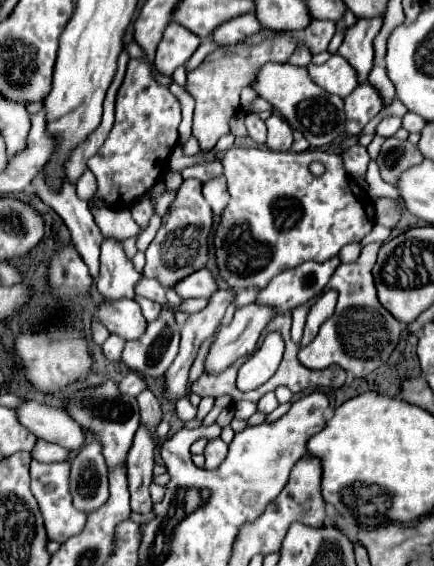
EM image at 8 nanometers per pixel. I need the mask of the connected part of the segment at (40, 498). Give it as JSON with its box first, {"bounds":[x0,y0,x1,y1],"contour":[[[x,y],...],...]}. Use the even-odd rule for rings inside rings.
{"bounds":[31,461,87,541],"contour":[[[31,461],[31,491],[39,503],[39,511],[45,521],[45,531],[51,541],[65,541],[83,531],[87,513],[73,507],[73,497],[69,491],[69,463],[39,463]]]}

